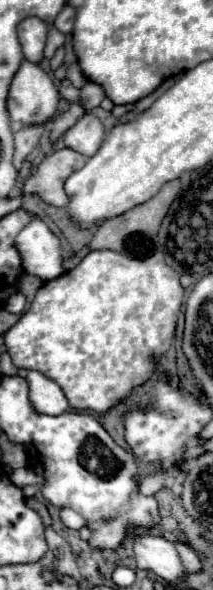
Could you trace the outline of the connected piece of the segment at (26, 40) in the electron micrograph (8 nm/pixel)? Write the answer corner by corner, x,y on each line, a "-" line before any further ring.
25,18
17,26
17,36
23,48
23,56
29,62
39,64
43,58
43,48
47,40
47,24
41,18

